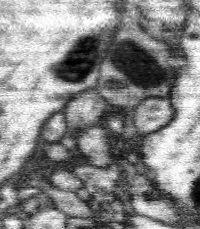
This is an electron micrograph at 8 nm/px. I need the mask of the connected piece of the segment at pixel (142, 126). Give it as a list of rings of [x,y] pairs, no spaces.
[[[150,97],[134,108],[136,135],[147,135],[166,126],[174,118],[174,107],[168,97]]]

